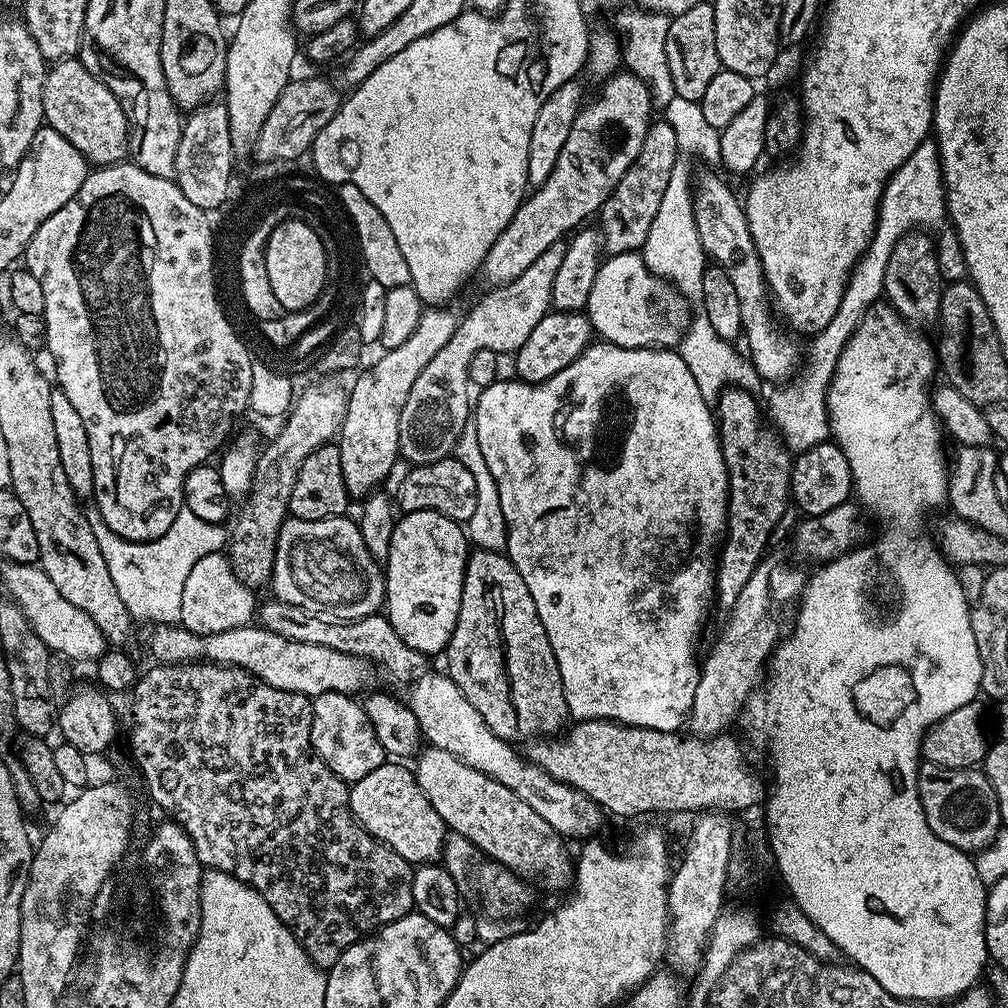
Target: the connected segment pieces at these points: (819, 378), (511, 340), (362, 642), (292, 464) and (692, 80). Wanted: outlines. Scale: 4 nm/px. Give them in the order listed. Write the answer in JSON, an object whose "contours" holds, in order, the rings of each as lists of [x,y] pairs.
{"contours":[[[[929,138],[922,141],[918,146],[918,150],[914,150],[914,154],[910,154],[910,158],[906,158],[906,162],[902,162],[900,169],[888,179],[888,185],[884,187],[884,193],[880,199],[880,213],[876,216],[876,232],[872,235],[870,246],[856,263],[856,269],[852,271],[852,277],[848,279],[846,294],[842,296],[842,303],[838,306],[838,314],[834,314],[834,318],[830,318],[830,326],[826,326],[807,341],[806,355],[803,357],[796,375],[791,377],[790,382],[781,383],[777,387],[780,389],[769,398],[768,408],[766,404],[766,412],[771,423],[776,431],[784,437],[785,444],[793,453],[805,452],[814,446],[825,443],[829,439],[828,387],[834,378],[836,363],[846,346],[846,342],[852,337],[854,330],[858,330],[858,322],[862,322],[866,310],[870,310],[872,305],[884,296],[886,266],[890,262],[890,256],[894,254],[898,242],[903,236],[907,236],[909,232],[932,230],[928,228],[941,227],[940,229],[943,229],[947,215],[948,206],[944,203],[944,175],[940,165],[940,151],[935,139]]],[[[563,243],[550,246],[536,261],[518,278],[509,284],[493,287],[472,309],[468,317],[461,319],[456,325],[454,334],[430,363],[422,374],[418,374],[414,386],[410,386],[410,398],[406,398],[406,406],[402,406],[402,414],[398,422],[400,435],[400,456],[409,465],[433,464],[439,460],[447,460],[453,455],[459,436],[470,422],[470,385],[468,371],[470,358],[478,354],[478,350],[494,350],[497,354],[514,354],[530,338],[534,326],[542,322],[552,308],[552,291],[554,278],[558,274],[558,266],[562,266],[565,245]]],[[[275,598],[269,601],[269,604],[259,605],[259,627],[270,630],[274,634],[282,634],[282,638],[290,638],[294,642],[310,642],[310,646],[328,646],[330,650],[338,650],[342,654],[362,656],[379,671],[381,668],[390,679],[404,684],[403,686],[409,685],[421,675],[425,667],[423,666],[425,657],[410,646],[406,646],[406,642],[402,642],[402,638],[388,621],[387,615],[377,614],[361,620],[338,620],[325,618],[315,612],[307,612],[305,608],[290,606]]],[[[328,378],[320,382],[310,385],[300,397],[295,397],[280,433],[265,448],[263,445],[256,457],[256,477],[252,480],[252,490],[243,501],[244,509],[236,525],[230,528],[226,555],[232,562],[234,574],[238,574],[240,581],[253,590],[260,590],[263,584],[265,587],[271,581],[272,563],[276,557],[276,535],[289,515],[290,494],[294,494],[294,482],[298,478],[298,470],[302,470],[302,462],[306,462],[314,450],[333,443],[339,437],[340,427],[348,413],[348,388],[331,384],[333,381]]],[[[711,3],[694,6],[686,14],[678,14],[668,21],[666,30],[666,62],[670,62],[670,78],[674,78],[677,96],[699,101],[710,86],[714,74],[722,70],[714,34],[714,10]]]]}

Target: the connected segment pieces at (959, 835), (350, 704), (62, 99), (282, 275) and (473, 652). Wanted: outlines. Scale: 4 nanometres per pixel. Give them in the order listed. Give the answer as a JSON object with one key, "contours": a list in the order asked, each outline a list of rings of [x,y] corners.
{"contours":[[[[921,763],[918,790],[930,830],[934,830],[938,838],[950,842],[950,846],[975,854],[996,841],[996,835],[1002,830],[998,798],[979,767],[943,768],[937,764]]],[[[327,692],[311,697],[312,701],[312,725],[310,726],[310,738],[312,748],[330,766],[330,770],[345,782],[355,782],[366,778],[378,766],[386,763],[386,753],[382,742],[378,742],[378,734],[374,734],[374,726],[370,726],[370,718],[366,718],[364,705],[355,695],[346,692]]],[[[79,59],[55,61],[44,73],[42,106],[47,127],[58,130],[74,150],[88,159],[89,165],[119,164],[130,152],[130,125],[118,98]]],[[[294,219],[282,222],[270,234],[266,242],[266,274],[278,302],[282,302],[285,313],[300,311],[310,307],[322,294],[327,282],[327,254],[322,240],[315,233],[307,219]]],[[[466,566],[458,621],[444,651],[445,671],[462,694],[473,703],[490,730],[498,737],[511,741],[516,736],[512,730],[516,727],[516,718],[504,660],[500,611],[494,593],[498,584],[497,580],[488,580],[488,572],[472,572],[472,568]]]]}

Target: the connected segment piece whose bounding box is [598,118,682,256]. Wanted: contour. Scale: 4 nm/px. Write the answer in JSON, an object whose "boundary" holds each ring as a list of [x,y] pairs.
{"boundary":[[[663,118],[648,125],[646,142],[642,142],[636,164],[630,166],[630,170],[622,176],[622,182],[618,182],[614,194],[610,194],[598,213],[598,231],[602,237],[603,251],[608,256],[640,252],[643,249],[646,234],[650,234],[650,225],[658,215],[666,185],[670,182],[670,174],[674,174],[674,166],[681,156],[674,126],[667,124]]]}

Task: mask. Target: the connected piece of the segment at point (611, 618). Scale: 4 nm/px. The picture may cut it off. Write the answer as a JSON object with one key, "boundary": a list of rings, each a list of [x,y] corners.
{"boundary":[[[593,342],[584,349],[584,352],[566,370],[558,370],[560,384],[556,384],[556,392],[532,392],[532,384],[523,380],[513,379],[513,384],[501,383],[499,386],[479,389],[474,400],[474,425],[477,430],[478,446],[486,458],[486,466],[496,479],[498,499],[502,504],[502,513],[508,526],[508,544],[506,555],[512,560],[513,566],[522,574],[530,595],[538,608],[538,617],[542,620],[543,629],[553,647],[554,658],[557,659],[558,670],[561,671],[562,686],[565,688],[566,706],[569,717],[573,721],[581,720],[610,720],[618,724],[629,724],[635,728],[649,728],[663,732],[680,732],[685,727],[688,716],[694,706],[694,690],[698,690],[698,682],[702,671],[701,665],[696,662],[696,643],[700,640],[700,631],[704,628],[704,618],[707,616],[708,602],[714,598],[716,589],[716,565],[718,563],[718,549],[726,535],[728,526],[728,471],[726,462],[722,458],[720,445],[720,430],[714,415],[713,405],[706,398],[702,398],[702,390],[698,390],[698,382],[694,382],[694,374],[690,374],[690,366],[680,357],[679,351],[671,348],[623,348],[617,344],[607,342]]]}

